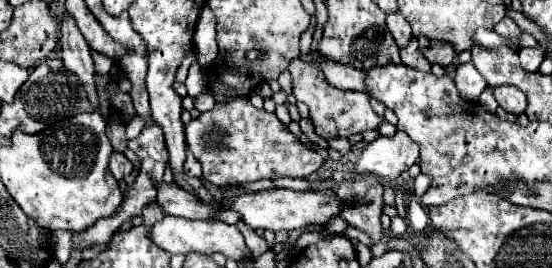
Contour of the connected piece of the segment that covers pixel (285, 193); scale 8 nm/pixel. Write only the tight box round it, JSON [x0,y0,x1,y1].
[230,190,344,232]

